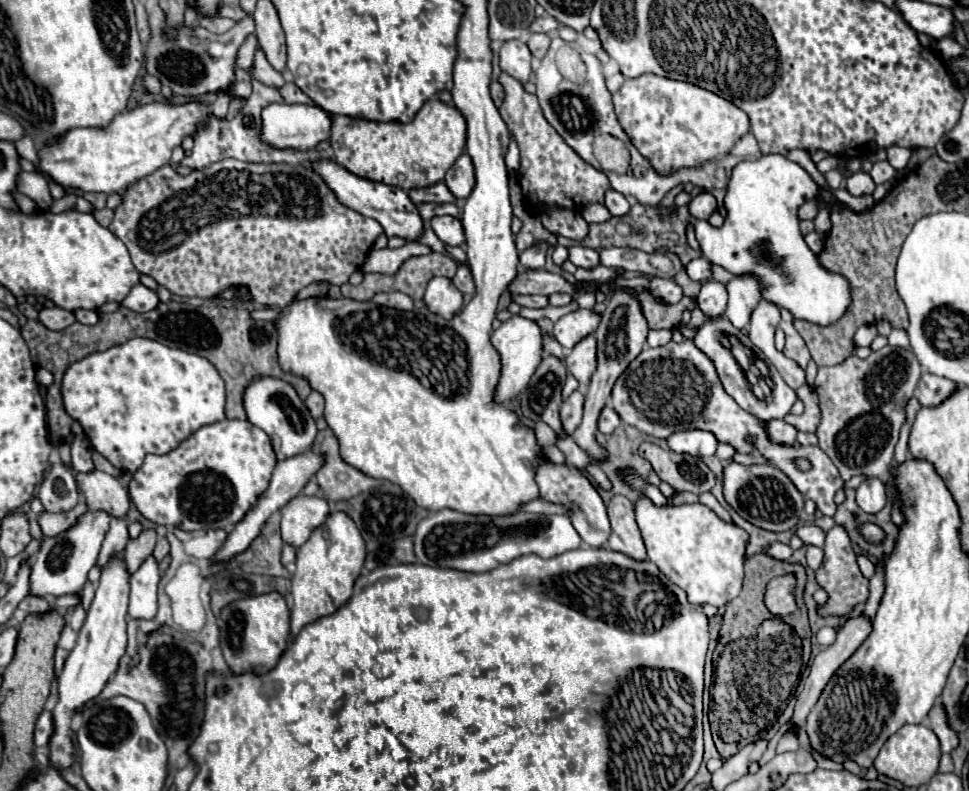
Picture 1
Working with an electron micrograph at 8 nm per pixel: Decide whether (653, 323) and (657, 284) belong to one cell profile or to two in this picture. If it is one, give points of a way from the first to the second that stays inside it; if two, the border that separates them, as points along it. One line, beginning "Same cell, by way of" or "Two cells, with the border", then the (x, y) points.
Two cells, with the border (649, 290), (649, 292), (656, 299), (659, 299), (660, 301), (669, 304), (678, 303), (678, 301), (681, 301), (683, 299), (683, 296), (685, 294)

